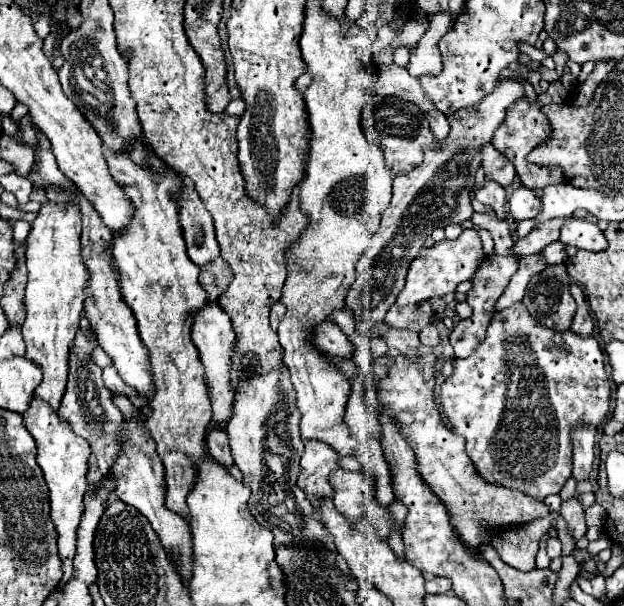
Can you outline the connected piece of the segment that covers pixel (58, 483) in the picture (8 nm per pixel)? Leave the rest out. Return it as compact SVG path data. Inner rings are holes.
M34 399L30 403L30 409L22 415L26 429L32 433L38 445L38 465L44 473L46 485L50 489L50 519L56 525L58 533L58 555L62 561L62 579L58 581L58 589L62 589L72 573L74 573L74 553L76 553L76 529L80 525L82 513L84 513L84 495L88 491L86 483L86 471L88 471L88 457L90 457L90 445L74 435L74 431L62 423L62 419L52 411L52 407L46 401Z

